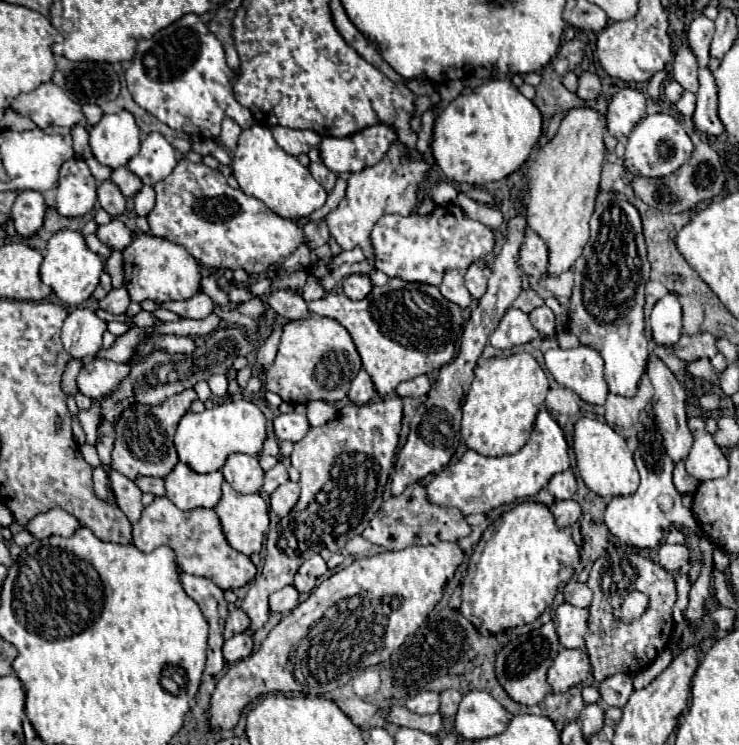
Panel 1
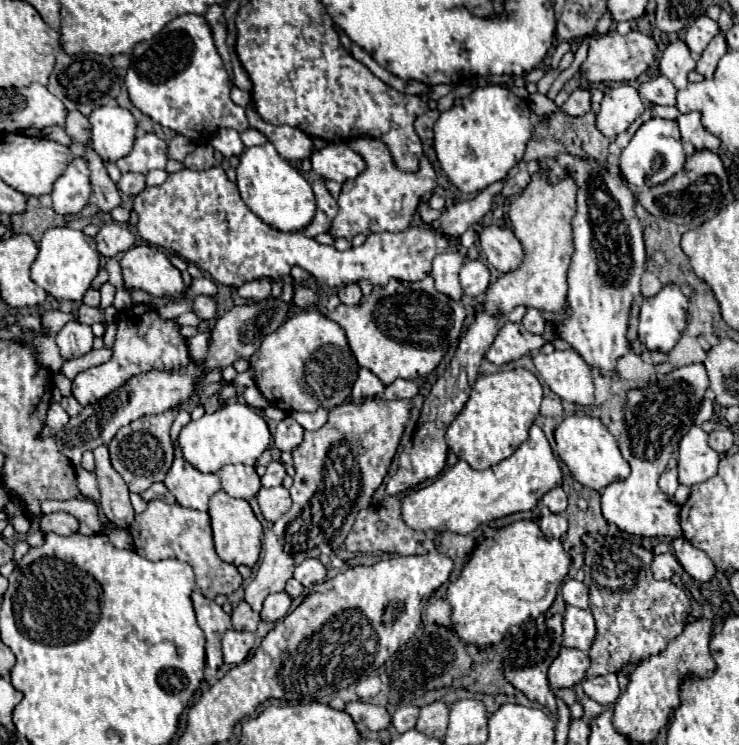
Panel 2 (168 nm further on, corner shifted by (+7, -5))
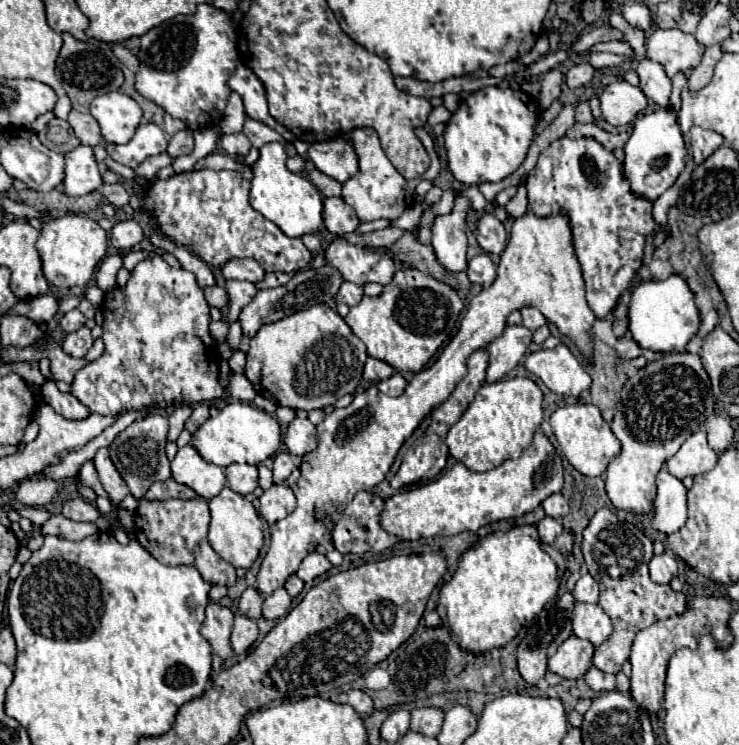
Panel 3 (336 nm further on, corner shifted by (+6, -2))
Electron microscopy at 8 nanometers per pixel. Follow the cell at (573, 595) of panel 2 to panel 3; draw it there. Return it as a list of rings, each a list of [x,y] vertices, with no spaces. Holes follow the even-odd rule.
[[[589,573],[581,575],[581,579],[577,581],[577,585],[573,589],[573,597],[579,603],[597,603],[599,601],[599,585],[597,585],[597,581]]]

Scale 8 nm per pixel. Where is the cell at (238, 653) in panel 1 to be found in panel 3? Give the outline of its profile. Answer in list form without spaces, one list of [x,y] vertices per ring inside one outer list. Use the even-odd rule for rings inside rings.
[[[235,615],[233,633],[231,633],[231,645],[237,655],[245,653],[257,639],[257,623],[245,615]]]

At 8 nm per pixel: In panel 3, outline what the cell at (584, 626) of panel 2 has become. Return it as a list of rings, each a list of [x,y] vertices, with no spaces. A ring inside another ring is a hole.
[[[577,603],[573,613],[573,635],[589,639],[595,647],[601,645],[613,631],[609,615],[599,605]]]

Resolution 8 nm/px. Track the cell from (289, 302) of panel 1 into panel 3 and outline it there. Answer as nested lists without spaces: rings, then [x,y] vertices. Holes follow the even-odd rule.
[[[243,257],[243,259],[229,259],[223,267],[221,273],[225,279],[239,279],[239,281],[251,281],[257,283],[263,279],[263,269],[255,259]]]

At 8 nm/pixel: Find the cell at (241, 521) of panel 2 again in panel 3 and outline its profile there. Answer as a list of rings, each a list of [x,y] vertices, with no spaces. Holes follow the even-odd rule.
[[[225,487],[217,497],[209,501],[211,511],[211,525],[209,525],[209,543],[211,547],[233,567],[245,567],[249,569],[253,561],[259,557],[259,551],[263,547],[263,525],[255,511],[255,507],[239,493]]]

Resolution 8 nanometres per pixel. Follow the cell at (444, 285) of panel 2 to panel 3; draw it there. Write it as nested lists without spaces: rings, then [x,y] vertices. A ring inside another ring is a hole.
[[[463,191],[455,193],[455,205],[449,215],[435,217],[433,223],[433,247],[437,259],[449,271],[465,271],[467,269],[467,211],[471,209],[469,199]]]

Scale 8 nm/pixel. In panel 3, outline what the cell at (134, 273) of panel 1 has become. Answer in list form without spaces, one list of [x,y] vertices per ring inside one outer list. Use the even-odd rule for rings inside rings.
[[[159,255],[151,257],[151,259],[145,259],[141,263],[135,265],[135,269],[131,271],[131,277],[127,281],[125,287],[115,287],[111,289],[109,293],[105,293],[105,301],[103,301],[103,341],[105,341],[105,353],[87,363],[83,369],[77,371],[73,383],[71,383],[71,395],[77,397],[91,413],[99,413],[99,415],[121,415],[125,411],[139,411],[139,409],[169,409],[173,405],[191,405],[191,403],[203,403],[203,401],[213,401],[213,399],[219,399],[225,389],[223,385],[219,383],[219,363],[221,363],[221,357],[219,357],[219,351],[217,351],[217,343],[213,339],[213,335],[209,333],[209,325],[211,325],[211,315],[209,315],[209,303],[203,295],[203,289],[197,285],[195,281],[195,275],[185,271],[185,269],[175,269],[175,267],[169,267]]]

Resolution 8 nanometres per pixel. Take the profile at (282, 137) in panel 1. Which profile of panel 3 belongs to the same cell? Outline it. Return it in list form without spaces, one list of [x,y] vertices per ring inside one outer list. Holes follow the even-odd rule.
[[[237,67],[237,73],[233,73],[233,77],[229,77],[229,89],[235,91],[243,103],[245,103],[245,113],[247,117],[261,121],[265,125],[269,125],[271,129],[275,129],[283,139],[293,141],[295,137],[283,127],[279,125],[267,109],[267,97],[265,97],[265,87],[261,85],[261,81],[257,79],[257,75],[249,69],[249,67]]]

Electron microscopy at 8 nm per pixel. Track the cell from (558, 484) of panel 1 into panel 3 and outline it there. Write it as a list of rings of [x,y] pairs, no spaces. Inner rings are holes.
[[[555,493],[555,495],[547,497],[547,499],[543,501],[543,509],[545,509],[545,513],[547,513],[549,517],[553,517],[553,519],[561,519],[563,515],[569,513],[569,505],[567,505],[567,501],[565,501],[565,497],[563,497],[561,493]]]

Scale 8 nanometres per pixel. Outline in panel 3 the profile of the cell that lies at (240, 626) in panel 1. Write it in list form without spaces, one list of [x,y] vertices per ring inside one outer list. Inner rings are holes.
[[[247,587],[239,599],[239,613],[243,613],[249,619],[259,619],[261,617],[261,605],[263,605],[263,595],[255,587]]]

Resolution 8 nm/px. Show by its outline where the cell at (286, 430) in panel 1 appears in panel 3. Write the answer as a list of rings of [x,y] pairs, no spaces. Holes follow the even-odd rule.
[[[295,419],[285,435],[285,445],[289,453],[303,457],[317,447],[317,429],[309,419]]]

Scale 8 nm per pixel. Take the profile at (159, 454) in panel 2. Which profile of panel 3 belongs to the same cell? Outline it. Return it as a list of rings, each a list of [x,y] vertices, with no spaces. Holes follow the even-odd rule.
[[[149,413],[143,419],[133,421],[127,429],[123,429],[109,445],[111,461],[115,463],[119,475],[123,477],[123,481],[127,483],[127,487],[131,489],[131,495],[135,499],[141,499],[155,481],[165,481],[171,477],[169,459],[165,455],[167,431],[169,431],[167,417],[163,417],[159,413]]]

